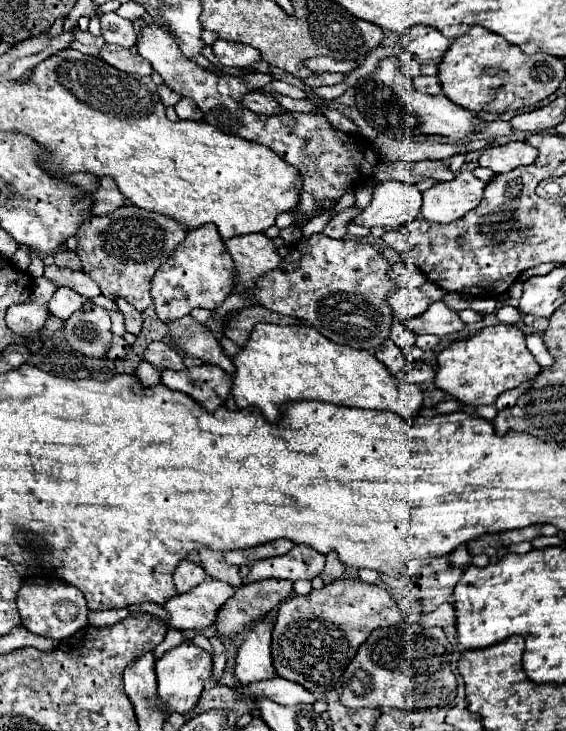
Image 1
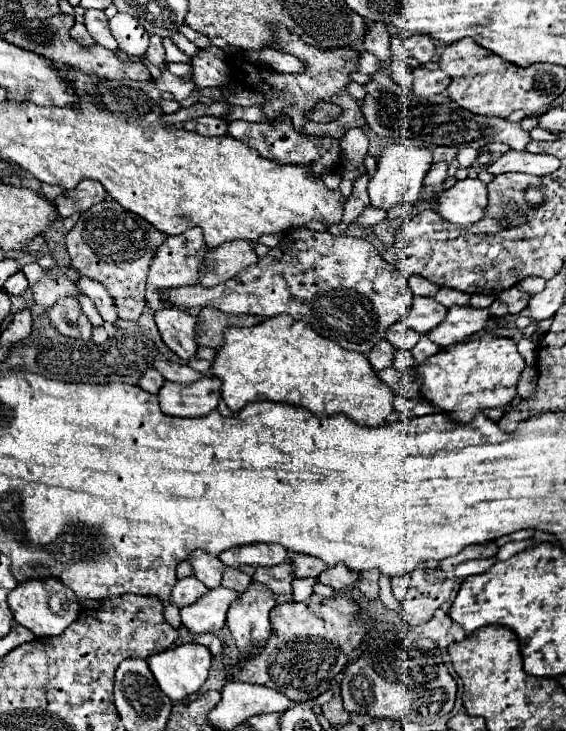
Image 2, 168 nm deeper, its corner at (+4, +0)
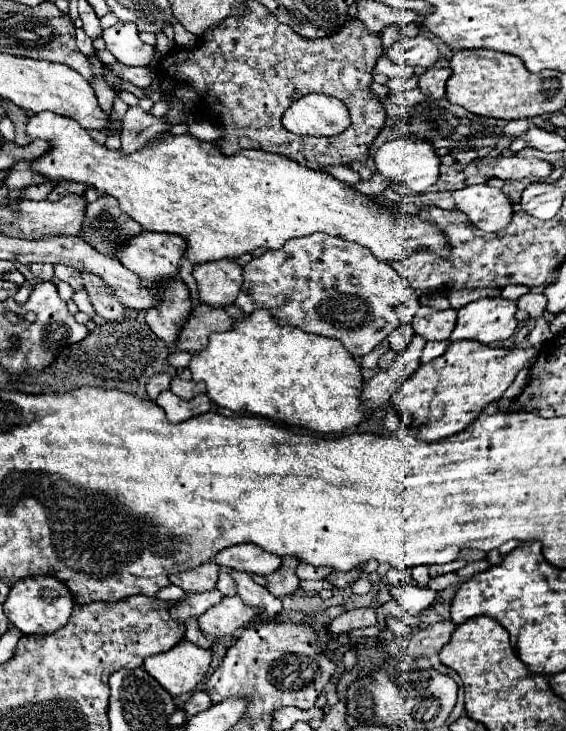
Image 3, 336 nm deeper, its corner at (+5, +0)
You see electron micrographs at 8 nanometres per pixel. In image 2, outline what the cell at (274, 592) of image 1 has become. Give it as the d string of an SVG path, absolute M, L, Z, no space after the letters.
M284 562L278 566L256 568L256 574L252 576L252 580L264 584L274 594L290 594L294 572L292 572L292 566L288 562Z

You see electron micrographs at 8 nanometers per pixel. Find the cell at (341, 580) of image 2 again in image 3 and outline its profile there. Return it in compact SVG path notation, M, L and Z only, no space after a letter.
M353 568L353 570L349 570L349 572L333 570L333 572L327 576L327 580L329 580L335 588L347 588L347 586L351 586L359 576L361 576L361 568Z

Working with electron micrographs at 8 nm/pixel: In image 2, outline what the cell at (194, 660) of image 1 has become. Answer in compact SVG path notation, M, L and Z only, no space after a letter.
M180 644L148 658L148 666L160 690L172 700L182 702L202 688L208 678L212 654L200 644Z

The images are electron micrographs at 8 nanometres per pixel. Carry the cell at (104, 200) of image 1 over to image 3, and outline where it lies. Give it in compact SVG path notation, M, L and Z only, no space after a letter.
M61 182L61 184L57 184L55 188L53 188L53 192L47 196L47 200L51 200L51 202L55 202L55 200L59 200L61 196L67 196L67 194L85 194L85 184L79 184L79 182Z

